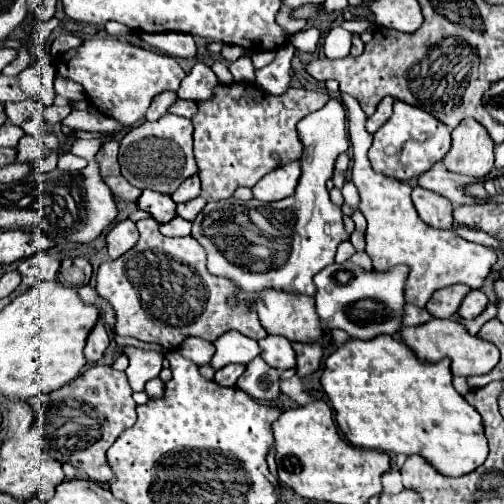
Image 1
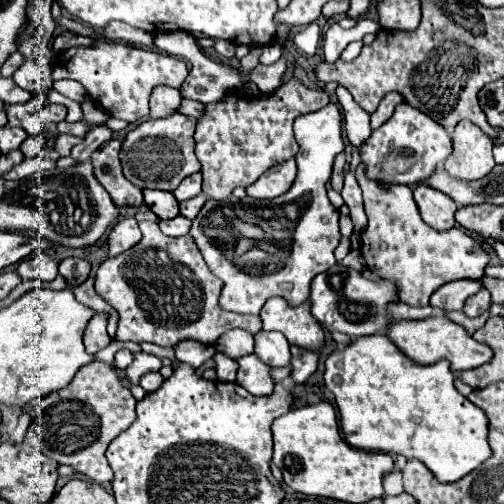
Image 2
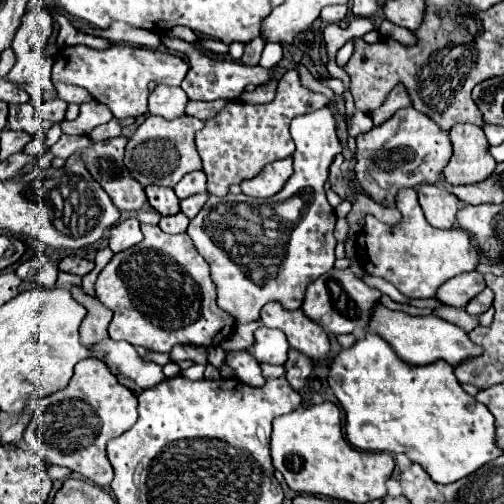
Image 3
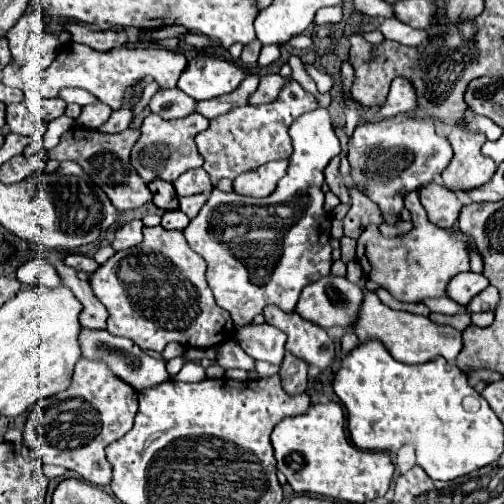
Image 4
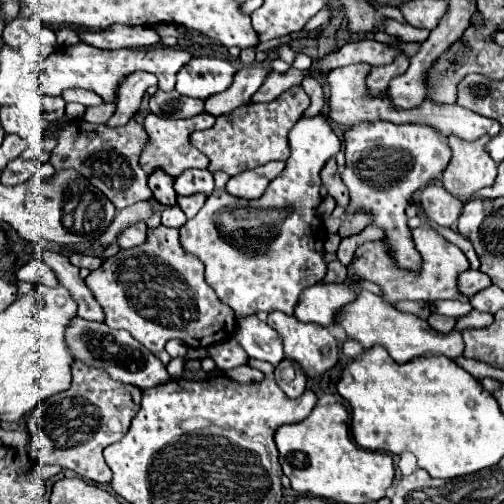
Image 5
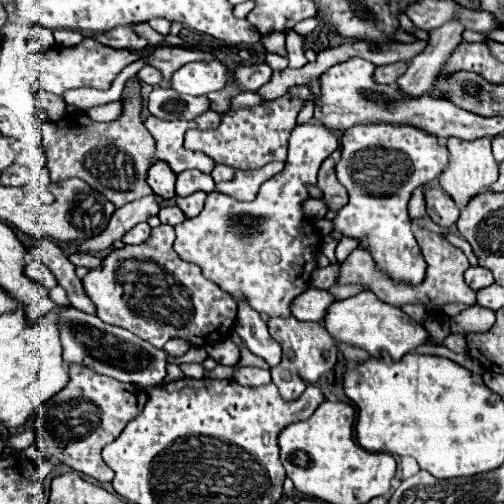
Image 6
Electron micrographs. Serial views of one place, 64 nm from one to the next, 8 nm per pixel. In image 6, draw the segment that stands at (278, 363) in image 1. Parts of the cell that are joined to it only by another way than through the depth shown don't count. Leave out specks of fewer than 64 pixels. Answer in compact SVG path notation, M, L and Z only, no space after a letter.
M248 304L238 306L238 318L236 318L236 334L244 340L246 348L264 358L270 366L276 366L282 358L280 344L270 336L266 322L260 318L260 314Z

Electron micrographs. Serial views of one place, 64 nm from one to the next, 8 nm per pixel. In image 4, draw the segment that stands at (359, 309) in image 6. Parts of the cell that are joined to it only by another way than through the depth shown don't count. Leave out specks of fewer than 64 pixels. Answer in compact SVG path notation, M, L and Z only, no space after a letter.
M357 260L347 263L347 278L351 282L358 284L364 290L364 304L362 304L362 312L360 318L356 322L356 326L352 328L358 338L364 342L368 338L378 338L384 342L384 346L388 348L388 352L404 364L424 364L430 362L438 356L444 356L446 360L456 360L456 356L460 354L460 350L464 348L462 342L462 332L452 328L452 326L442 326L432 322L426 316L416 316L410 312L402 312L402 310L392 310L388 306L384 306L380 302L380 298L370 292L365 286L367 277L363 273Z

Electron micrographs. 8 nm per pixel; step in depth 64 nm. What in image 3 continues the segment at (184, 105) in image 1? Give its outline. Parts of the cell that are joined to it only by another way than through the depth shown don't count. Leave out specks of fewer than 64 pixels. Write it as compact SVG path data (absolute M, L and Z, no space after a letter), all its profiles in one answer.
M190 100L188 106L186 106L186 110L184 110L184 114L196 116L196 118L200 118L200 120L208 120L208 118L212 118L220 108L224 108L226 102L228 102L228 100L216 100L216 102L194 102L194 100Z

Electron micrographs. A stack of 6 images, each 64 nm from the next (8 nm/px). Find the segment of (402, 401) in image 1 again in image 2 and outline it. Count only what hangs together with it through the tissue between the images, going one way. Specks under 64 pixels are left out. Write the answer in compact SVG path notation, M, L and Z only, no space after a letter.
M374 334L354 338L346 348L330 354L326 360L324 384L334 394L342 432L346 442L354 448L418 458L440 482L460 480L492 456L488 446L488 420L476 404L454 388L454 374L450 372L448 360L428 366L416 364L408 360L408 356L392 340L388 340L386 334Z

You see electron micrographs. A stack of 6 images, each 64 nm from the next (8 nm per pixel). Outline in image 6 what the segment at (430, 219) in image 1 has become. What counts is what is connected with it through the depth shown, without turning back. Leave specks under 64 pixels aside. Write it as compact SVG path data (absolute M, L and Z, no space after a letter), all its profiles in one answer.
M424 188L424 200L426 212L436 224L450 228L458 220L460 208L442 188Z

